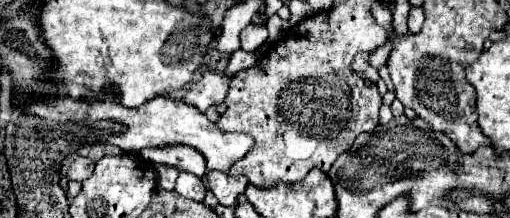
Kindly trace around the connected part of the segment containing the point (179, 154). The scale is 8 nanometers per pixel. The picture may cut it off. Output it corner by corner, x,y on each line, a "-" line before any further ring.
172,145
172,147
162,147
162,149
144,149
144,151
140,151
140,155
146,161
170,165
170,167
176,167
180,171
194,173
196,177
202,177
206,171
204,157
196,149
186,147
186,145

